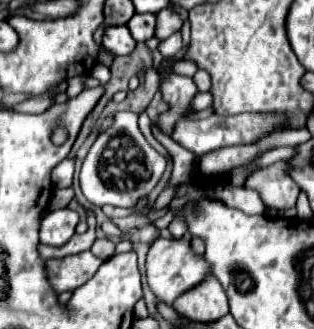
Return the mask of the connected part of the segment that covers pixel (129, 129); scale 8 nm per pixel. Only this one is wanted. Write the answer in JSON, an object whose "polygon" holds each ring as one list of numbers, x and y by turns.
{"polygon":[[117,112,115,124,99,134,95,144,91,146,79,174,79,184,83,190,83,196,95,204,95,206,121,206,121,208,133,208,141,198,145,198,161,180,167,160,157,154,145,136,141,134,137,120,137,112]]}

